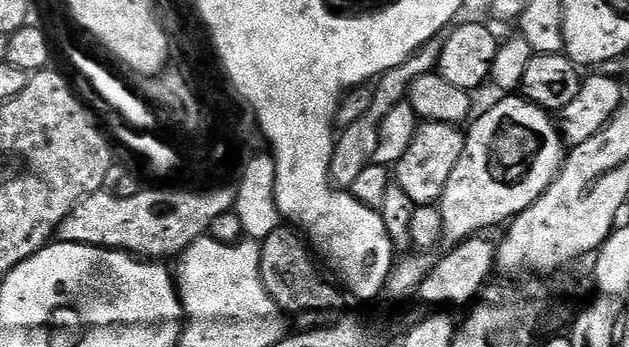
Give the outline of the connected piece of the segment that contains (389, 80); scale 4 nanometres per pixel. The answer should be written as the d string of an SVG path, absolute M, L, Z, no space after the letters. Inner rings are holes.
M441 38L431 39L425 47L414 52L406 62L396 65L385 71L383 75L378 76L372 87L374 96L372 97L372 105L368 105L368 113L364 113L364 117L360 117L360 121L355 121L354 124L341 128L340 134L337 136L332 153L332 165L330 166L330 182L334 186L349 189L352 181L356 181L356 176L368 164L374 162L374 154L378 144L378 130L384 117L388 117L388 113L392 113L392 109L396 109L396 105L407 102L410 87L416 80L435 70L441 48Z

